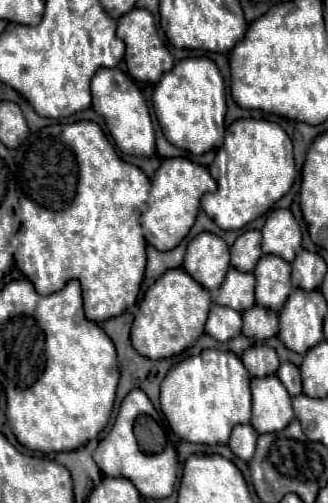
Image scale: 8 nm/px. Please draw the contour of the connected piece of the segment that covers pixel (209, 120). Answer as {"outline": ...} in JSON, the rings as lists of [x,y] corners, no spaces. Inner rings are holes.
{"outline":[[[189,57],[161,77],[153,93],[153,109],[167,141],[193,155],[219,149],[225,133],[225,83],[209,57]]]}

